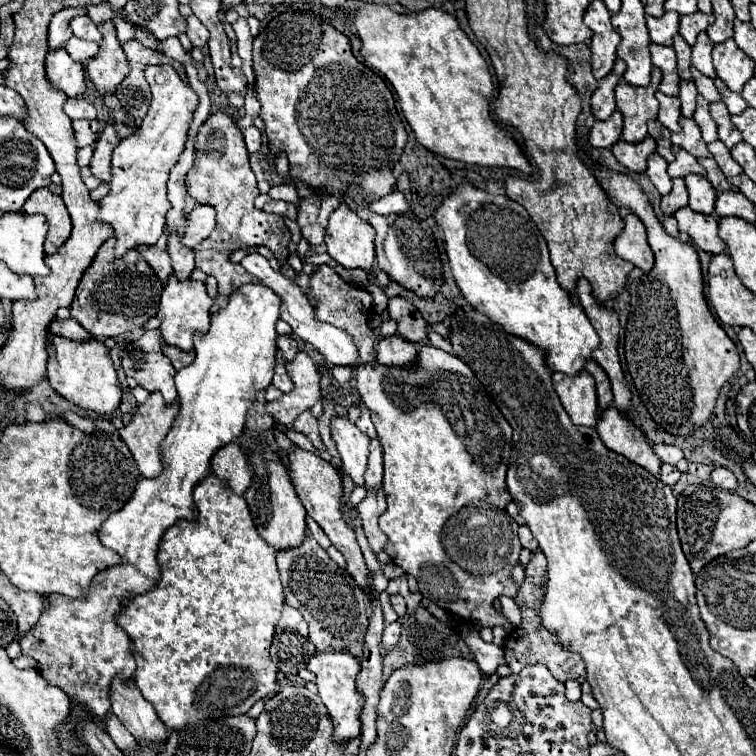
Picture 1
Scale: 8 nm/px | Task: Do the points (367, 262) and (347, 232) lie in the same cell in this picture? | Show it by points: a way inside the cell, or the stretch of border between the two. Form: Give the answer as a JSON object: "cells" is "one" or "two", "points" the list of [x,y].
{"cells":"one","points":[[346,246]]}

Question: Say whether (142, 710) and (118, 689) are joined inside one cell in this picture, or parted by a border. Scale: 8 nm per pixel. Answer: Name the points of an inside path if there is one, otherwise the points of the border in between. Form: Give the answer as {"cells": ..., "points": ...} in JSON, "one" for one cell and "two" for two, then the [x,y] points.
{"cells":"one","points":[[134,696]]}

